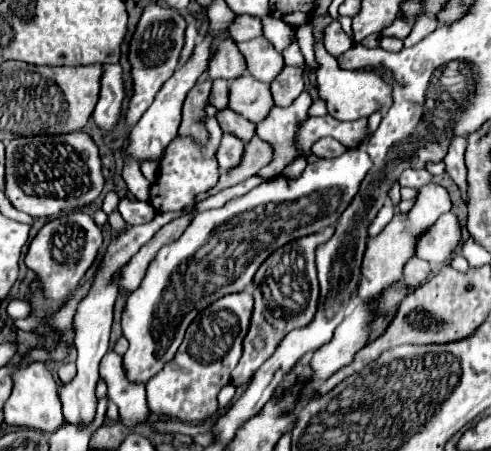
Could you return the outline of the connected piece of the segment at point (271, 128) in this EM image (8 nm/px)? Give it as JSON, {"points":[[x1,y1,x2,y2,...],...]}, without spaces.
{"points":[[303,91,290,107,282,109,276,105,274,111,270,111,268,119,258,123,256,135,262,141,266,141,274,151,272,161,266,167,262,167,258,175,276,177,296,157,308,157,310,155,310,151,302,151,296,145,296,131,308,119,310,107,312,107,312,97]]}

